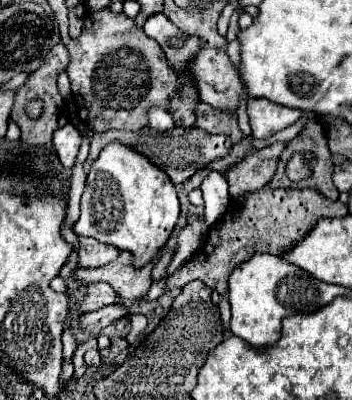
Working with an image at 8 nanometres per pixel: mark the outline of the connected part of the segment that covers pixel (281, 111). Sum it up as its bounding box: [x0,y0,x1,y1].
[247,98,301,138]

